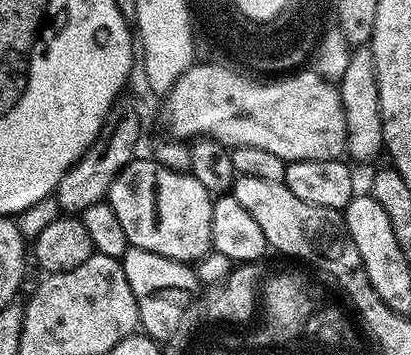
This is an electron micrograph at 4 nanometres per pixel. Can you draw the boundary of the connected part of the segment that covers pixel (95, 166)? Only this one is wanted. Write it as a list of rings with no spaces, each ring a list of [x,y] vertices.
[[[114,105],[101,125],[99,137],[87,147],[81,159],[59,180],[55,199],[69,216],[80,215],[81,211],[91,208],[91,204],[102,201],[108,195],[115,176],[128,166],[138,153],[137,141],[141,138],[141,118],[133,106]]]

